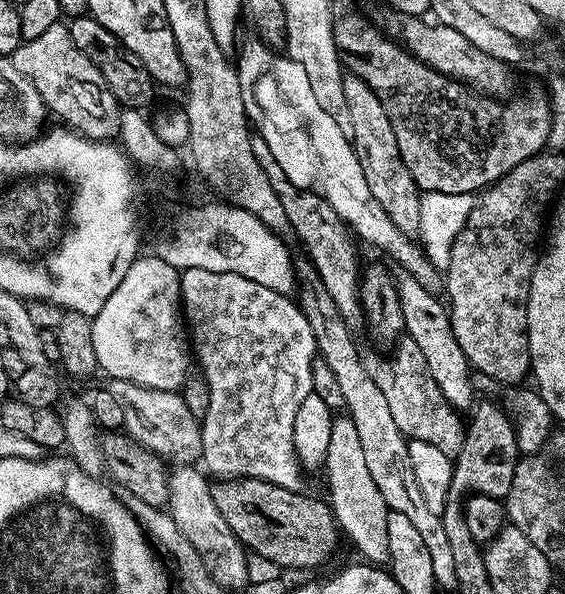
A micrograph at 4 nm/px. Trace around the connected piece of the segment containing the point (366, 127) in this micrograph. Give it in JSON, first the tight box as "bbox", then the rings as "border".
{"bbox":[343,74,420,238],"border":[[[349,74],[343,79],[343,94],[347,98],[348,109],[351,110],[352,126],[355,136],[351,141],[355,154],[359,158],[359,166],[363,166],[363,178],[367,178],[367,187],[379,201],[379,206],[387,210],[387,218],[403,230],[410,238],[416,237],[420,230],[420,198],[415,178],[411,178],[411,170],[407,170],[407,162],[403,162],[403,154],[399,154],[399,142],[395,142],[395,130],[391,130],[391,118],[387,118],[387,110],[383,110],[383,102],[363,82],[363,78]]]}

